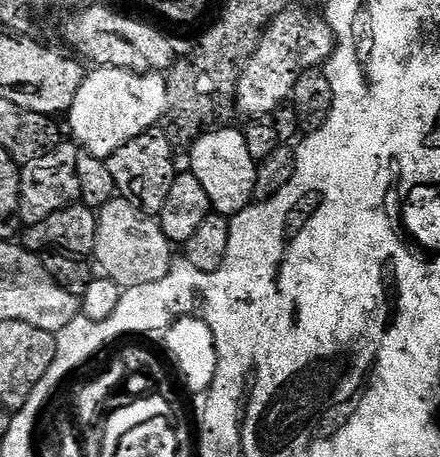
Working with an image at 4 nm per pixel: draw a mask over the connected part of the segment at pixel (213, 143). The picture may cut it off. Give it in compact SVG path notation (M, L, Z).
M218 128L202 133L202 138L189 154L188 169L203 184L210 207L218 214L232 216L254 201L251 189L251 166L258 166L258 159L247 152L247 140L240 129Z

